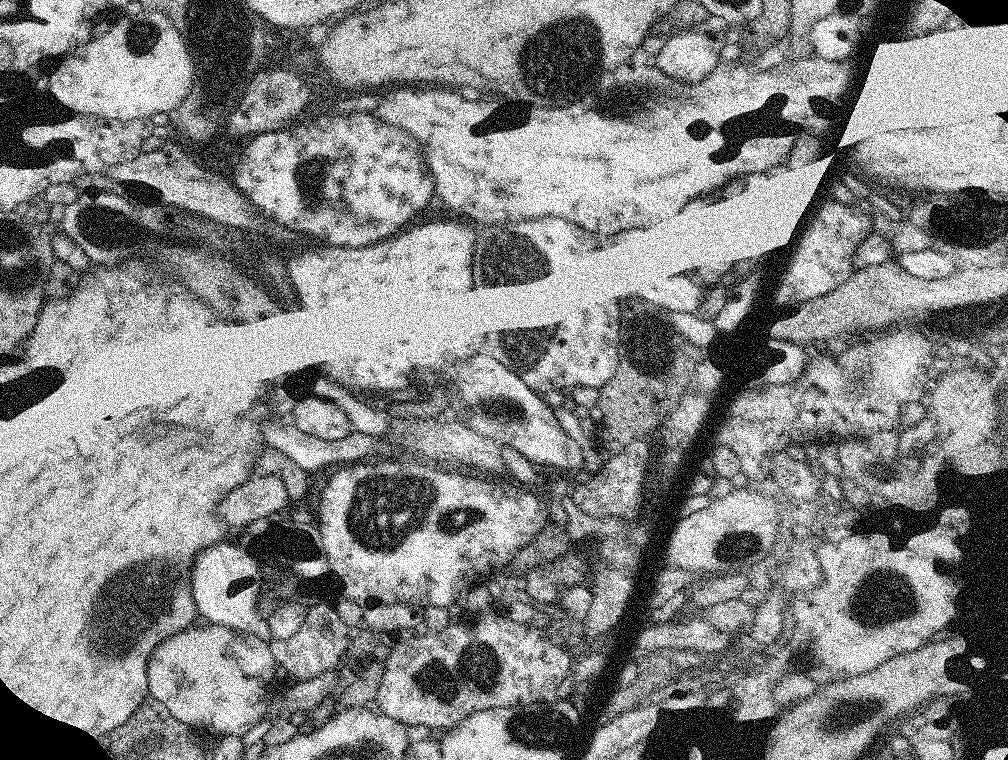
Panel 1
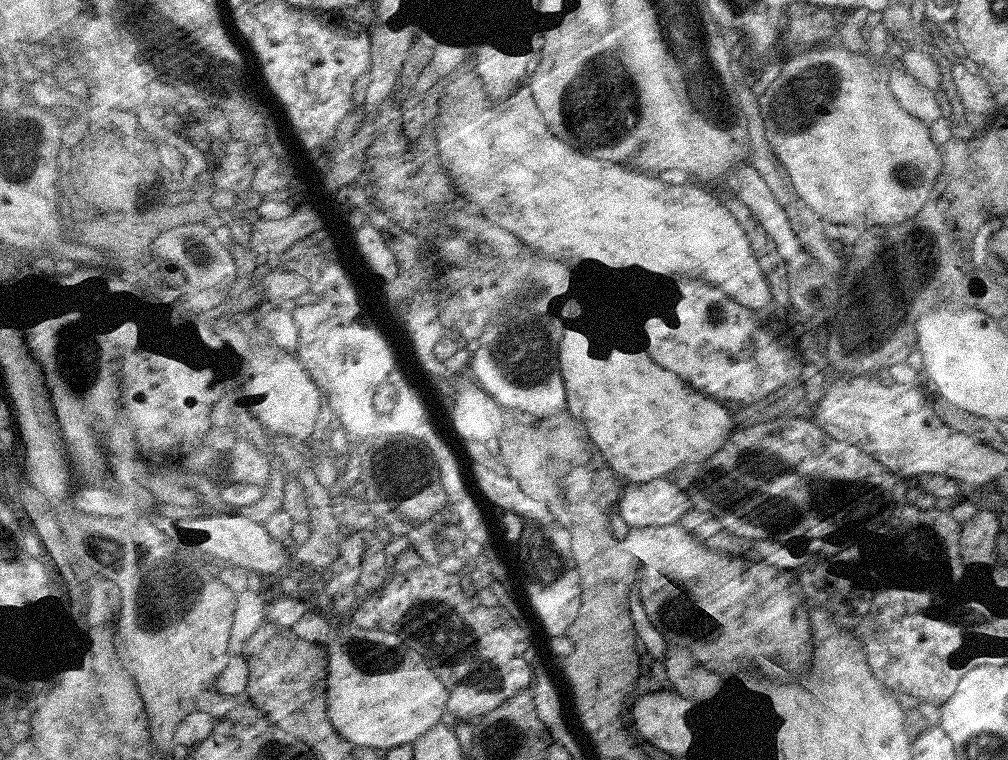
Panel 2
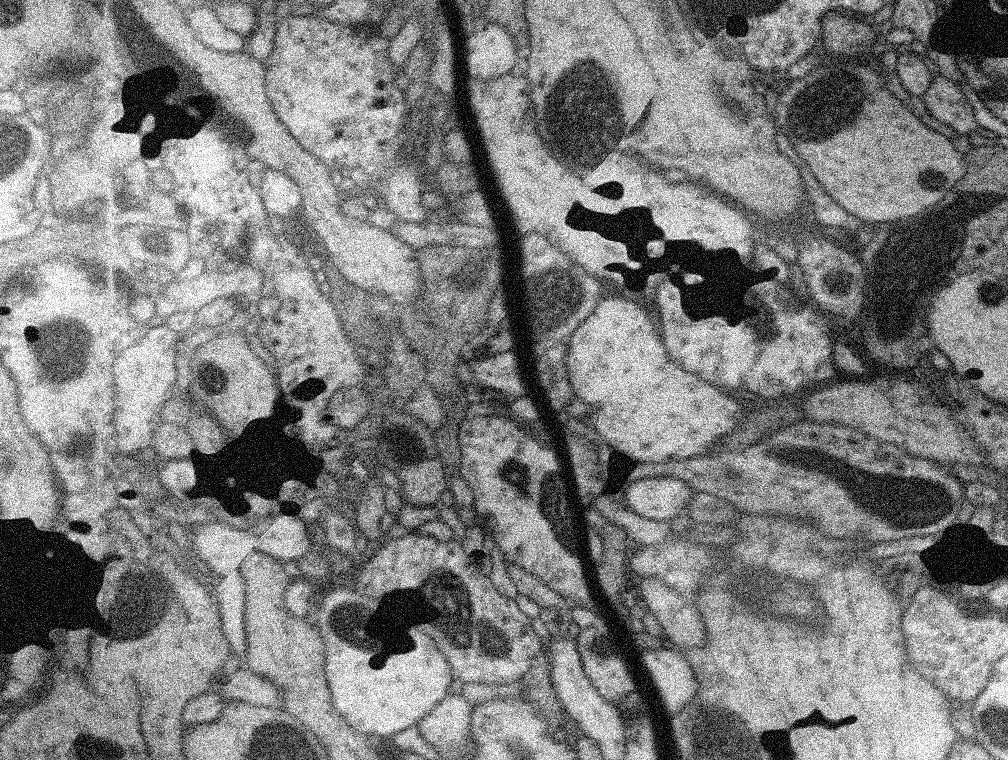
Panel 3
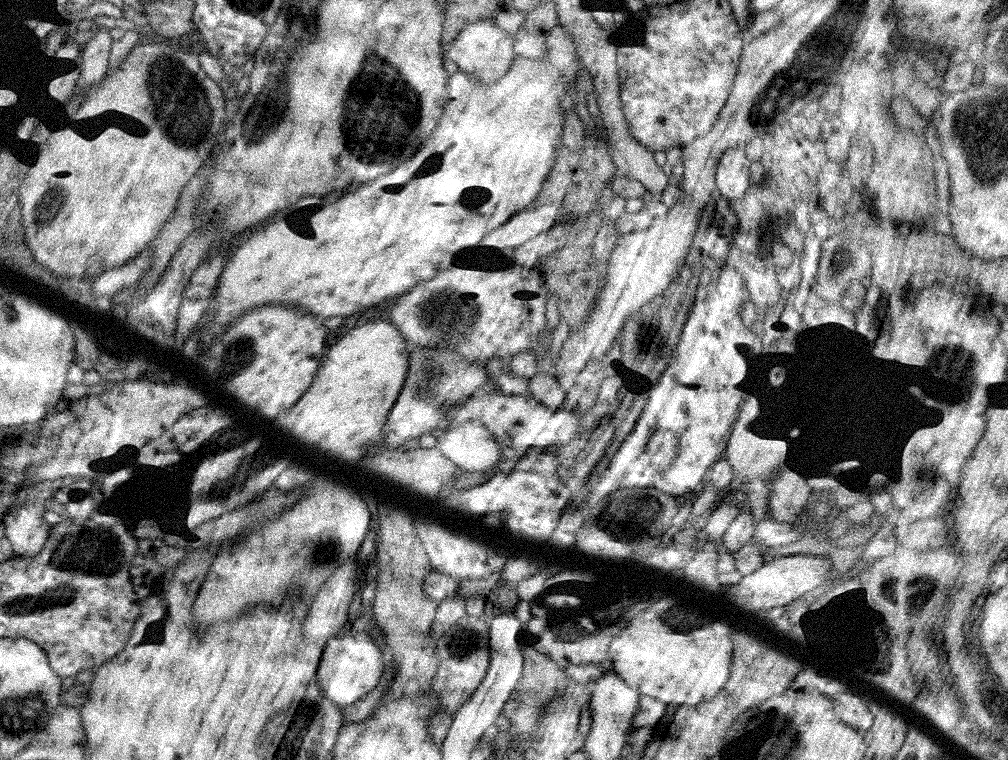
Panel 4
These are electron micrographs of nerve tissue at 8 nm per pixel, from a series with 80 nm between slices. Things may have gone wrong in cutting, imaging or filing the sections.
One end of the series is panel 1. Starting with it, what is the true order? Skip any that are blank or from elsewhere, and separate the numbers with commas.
1, 3, 4, 2

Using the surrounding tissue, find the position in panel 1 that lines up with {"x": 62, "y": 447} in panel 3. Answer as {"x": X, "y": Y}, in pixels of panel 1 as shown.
{"x": 813, "y": 676}

